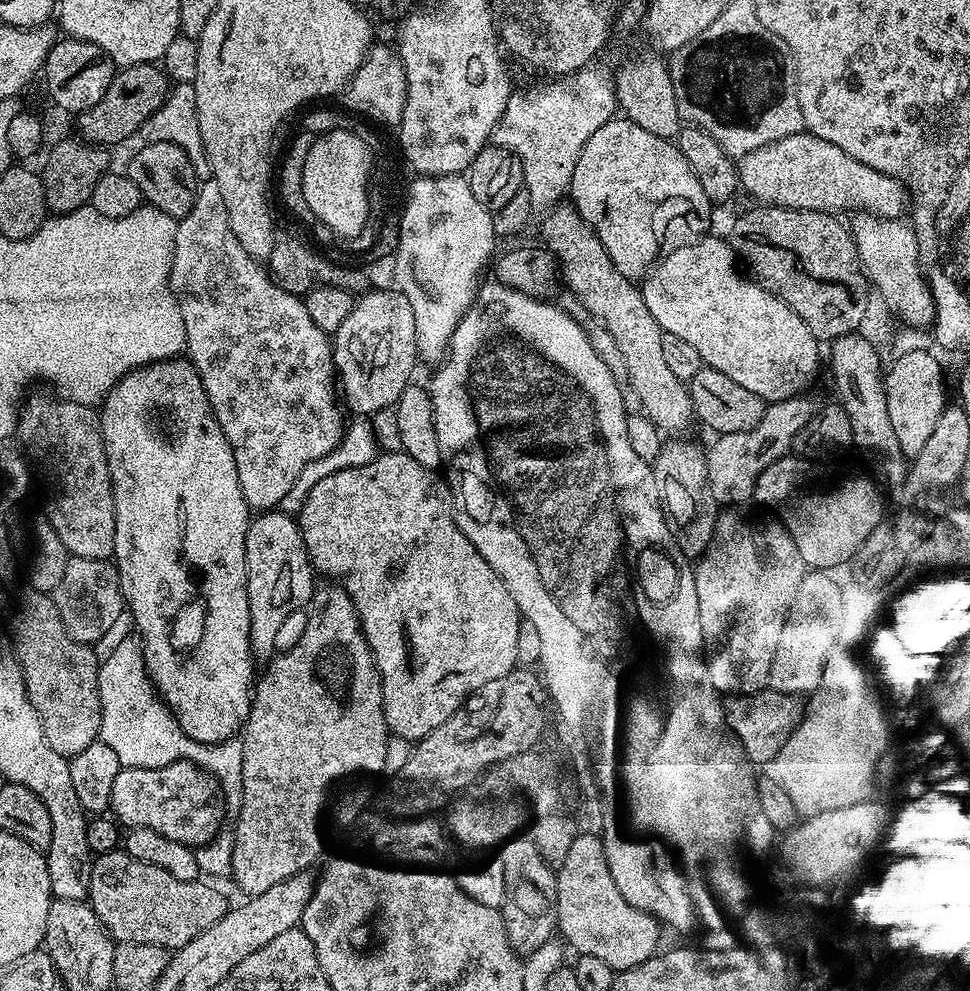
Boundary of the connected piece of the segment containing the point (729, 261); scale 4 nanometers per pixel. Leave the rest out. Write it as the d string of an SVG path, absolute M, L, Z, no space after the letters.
M705 234L691 242L681 243L681 248L673 252L665 251L652 265L648 275L643 277L640 293L654 322L658 322L662 331L683 338L689 346L697 348L707 367L726 374L726 378L734 378L734 382L758 394L758 398L765 402L807 393L820 372L821 348L816 337L810 334L808 323L798 318L786 302L770 294L739 267L736 269L738 260L731 244L727 239L720 237L719 240L712 235Z

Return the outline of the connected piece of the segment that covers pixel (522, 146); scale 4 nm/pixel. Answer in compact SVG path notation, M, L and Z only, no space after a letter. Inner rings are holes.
M589 66L587 68L580 68L574 73L561 76L553 82L548 82L552 84L546 84L542 88L532 88L529 92L520 92L520 90L513 91L512 96L506 102L506 110L502 110L502 118L498 122L494 133L495 147L510 150L522 162L522 174L524 175L523 191L530 194L530 202L537 213L547 213L548 209L555 208L563 199L563 196L568 191L568 183L574 174L574 166L578 162L578 154L582 150L582 146L586 146L586 142L590 142L590 134L594 134L594 130L598 130L603 124L610 122L617 115L616 81L614 79L613 69L596 67L597 66Z

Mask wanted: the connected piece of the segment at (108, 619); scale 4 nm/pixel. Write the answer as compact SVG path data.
M71 557L66 572L62 574L62 582L58 582L51 598L58 606L58 614L70 638L89 646L95 645L96 640L102 638L106 630L110 630L110 625L118 619L118 614L126 611L120 576L116 572L115 563L108 560Z

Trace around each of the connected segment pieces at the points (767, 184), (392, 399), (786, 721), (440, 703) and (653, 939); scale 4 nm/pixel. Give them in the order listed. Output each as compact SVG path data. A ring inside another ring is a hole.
M807 130L791 132L786 138L778 138L778 142L770 142L739 157L738 171L740 188L764 206L833 214L852 208L887 220L899 220L910 204L910 193L900 180L850 158L850 154L838 150L834 142L826 142Z
M399 290L372 291L365 291L353 303L350 314L346 314L342 326L338 326L338 330L331 337L332 363L338 377L338 392L342 397L343 407L349 413L351 413L350 411L357 412L354 414L360 418L371 418L383 408L395 406L402 390L408 388L413 379L412 371L415 370L416 364L418 365L414 314L410 310L410 302L406 302L406 298Z
M771 690L753 692L751 696L732 696L725 703L724 717L728 720L728 730L753 765L771 765L775 761L778 750L782 750L786 738L790 738L806 711L805 705L800 703L797 697Z
M381 451L376 459L367 462L366 466L354 466L346 470L338 470L330 474L330 478L322 478L322 482L314 485L314 490L306 498L302 510L298 514L300 533L306 542L308 560L313 569L320 572L329 581L338 582L344 592L354 602L356 613L360 619L360 629L364 631L366 642L372 651L372 657L380 671L380 685L382 686L382 702L384 703L384 717L388 723L388 731L393 736L401 736L411 742L418 742L426 738L438 726L442 726L448 719L457 715L464 704L464 699L471 692L484 688L487 684L495 685L507 672L517 667L516 655L518 654L518 626L522 619L514 598L510 598L510 590L502 582L502 578L478 554L474 542L462 534L462 530L456 524L456 518L452 511L452 493L448 491L448 485L439 471L421 466L414 462L405 452Z
M595 831L577 834L566 854L566 862L556 872L556 927L573 953L598 958L617 974L646 962L661 947L660 922L630 906L618 894L606 866L604 844Z

